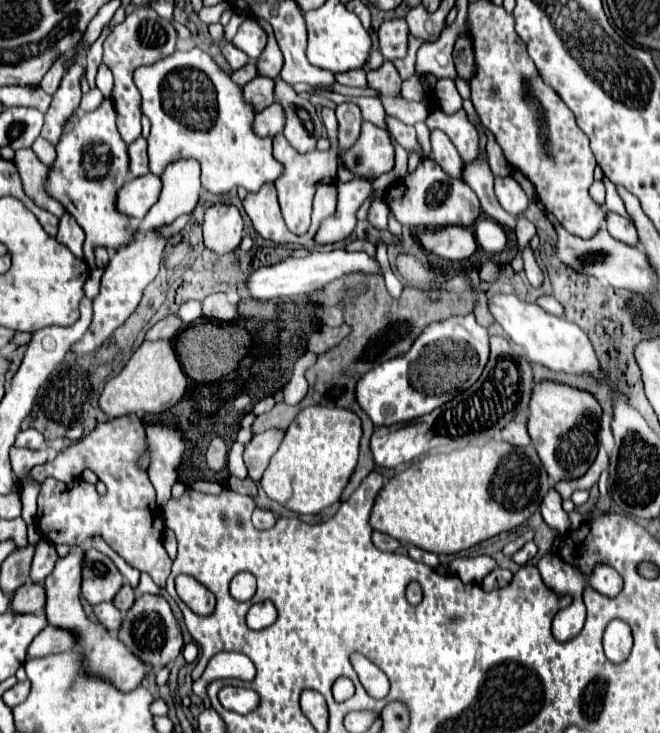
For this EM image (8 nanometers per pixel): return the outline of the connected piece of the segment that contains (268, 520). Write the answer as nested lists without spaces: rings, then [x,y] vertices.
[[[254,510],[252,524],[258,530],[268,530],[268,528],[272,528],[276,524],[276,516],[272,512],[268,512],[268,510]]]

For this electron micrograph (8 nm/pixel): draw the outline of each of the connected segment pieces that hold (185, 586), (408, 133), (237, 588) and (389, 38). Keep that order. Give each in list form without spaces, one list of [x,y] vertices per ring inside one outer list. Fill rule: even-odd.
[[[178,576],[178,596],[192,612],[200,616],[210,616],[214,612],[212,592],[208,592],[192,576]]]
[[[386,116],[386,128],[391,137],[398,143],[402,144],[408,152],[416,150],[420,154],[420,146],[418,146],[416,131],[412,126],[406,126],[402,122],[398,122],[396,118]]]
[[[244,572],[244,574],[236,574],[232,578],[232,588],[230,588],[230,594],[236,598],[236,600],[250,600],[256,592],[256,578],[250,574],[250,572]]]
[[[394,18],[388,22],[382,22],[378,30],[378,44],[380,52],[386,60],[396,60],[406,56],[408,46],[408,26],[402,18]]]

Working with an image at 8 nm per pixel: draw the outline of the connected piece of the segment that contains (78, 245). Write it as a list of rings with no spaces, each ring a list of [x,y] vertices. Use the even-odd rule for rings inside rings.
[[[68,212],[60,218],[60,228],[58,228],[56,240],[60,240],[60,244],[68,246],[74,256],[78,256],[78,258],[84,256],[84,254],[82,254],[84,230],[78,226],[78,222],[74,220],[74,216],[70,216]]]

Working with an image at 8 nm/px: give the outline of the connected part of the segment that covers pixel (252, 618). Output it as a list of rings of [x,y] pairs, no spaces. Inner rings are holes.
[[[270,600],[254,604],[248,612],[248,624],[252,630],[262,630],[274,622],[276,622],[276,608]]]

